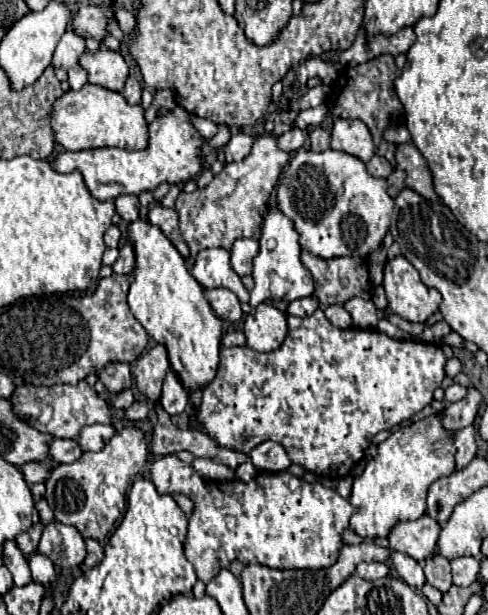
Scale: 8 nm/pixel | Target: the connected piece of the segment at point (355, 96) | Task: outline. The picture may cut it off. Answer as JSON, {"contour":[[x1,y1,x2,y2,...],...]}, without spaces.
{"contour":[[382,55,380,59,368,61,364,65,356,65,352,69,348,69,338,81,338,95,336,95,336,103,330,105,332,107,332,115,336,117,358,117,362,119,376,143,376,153,386,157,392,165,394,165,394,151,396,145,390,145,388,141,382,139,382,131,388,125,398,125,402,121,404,115,404,107,400,103,400,99,396,97,394,91,394,79,400,75,400,69,394,65,394,57,392,55]]}

